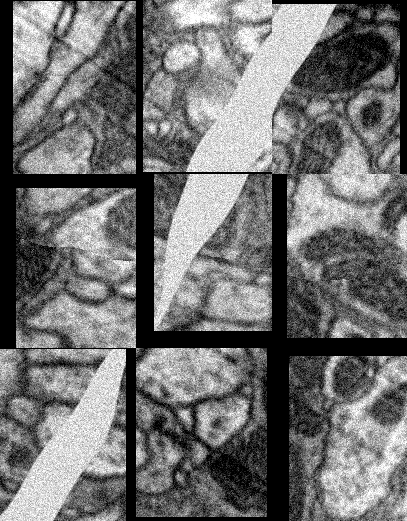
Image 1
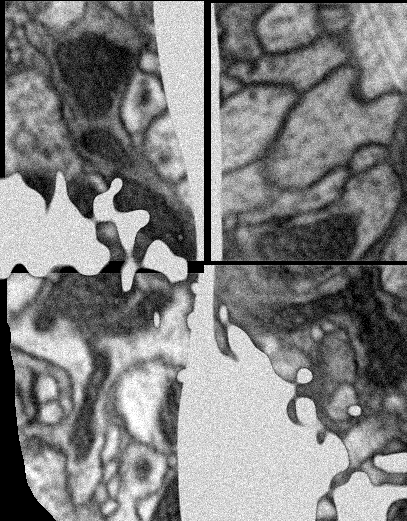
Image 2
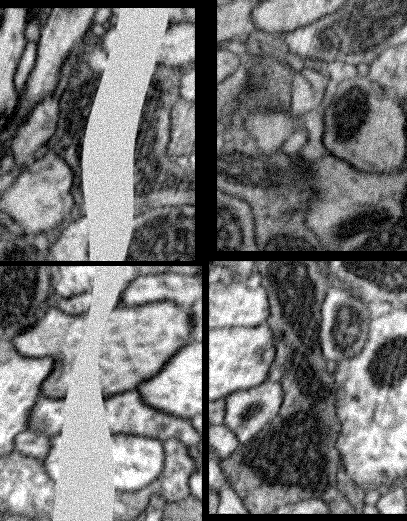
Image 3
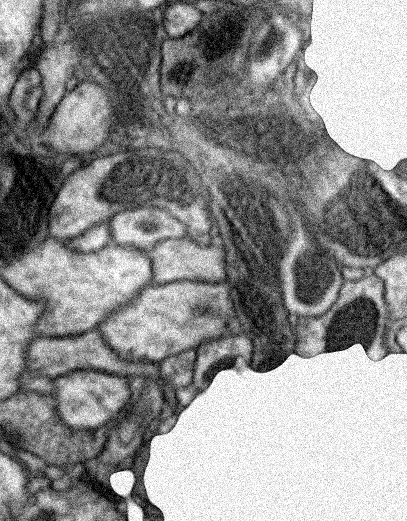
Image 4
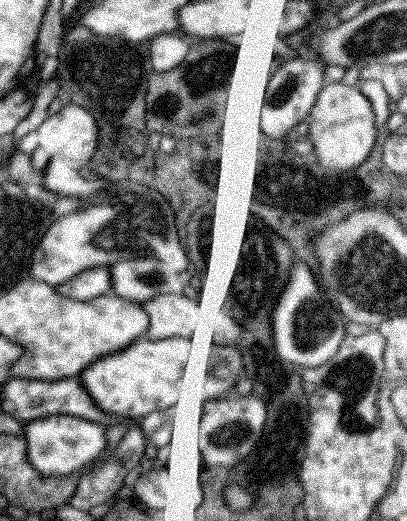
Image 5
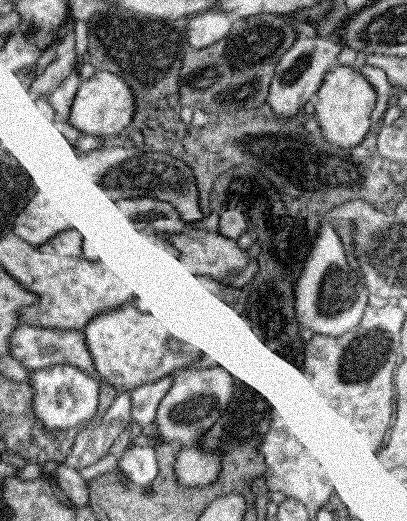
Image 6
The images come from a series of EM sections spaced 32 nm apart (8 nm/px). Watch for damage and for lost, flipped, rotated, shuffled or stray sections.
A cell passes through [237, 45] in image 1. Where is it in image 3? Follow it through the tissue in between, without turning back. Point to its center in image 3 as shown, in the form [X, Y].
[387, 15]

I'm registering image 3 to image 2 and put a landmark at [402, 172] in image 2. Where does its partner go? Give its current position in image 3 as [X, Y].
[49, 277]

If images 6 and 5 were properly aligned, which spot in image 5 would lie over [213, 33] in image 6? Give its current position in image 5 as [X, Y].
[171, 56]

